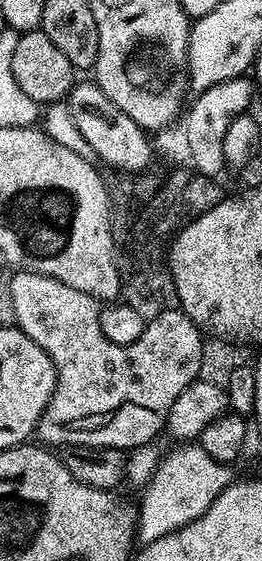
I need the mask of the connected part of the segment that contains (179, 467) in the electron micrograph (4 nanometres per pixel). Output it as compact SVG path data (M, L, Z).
M179 444L174 448L172 454L162 455L154 476L142 491L143 499L137 502L137 538L140 543L161 540L161 536L172 534L197 520L233 480L232 467L213 460L205 448L197 444Z

